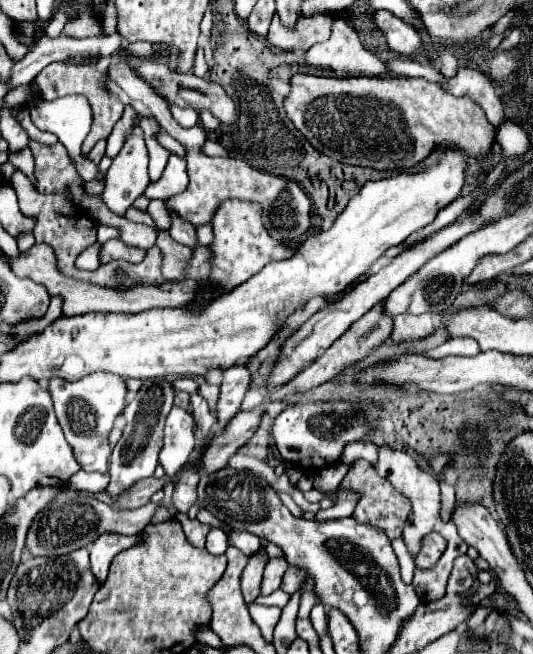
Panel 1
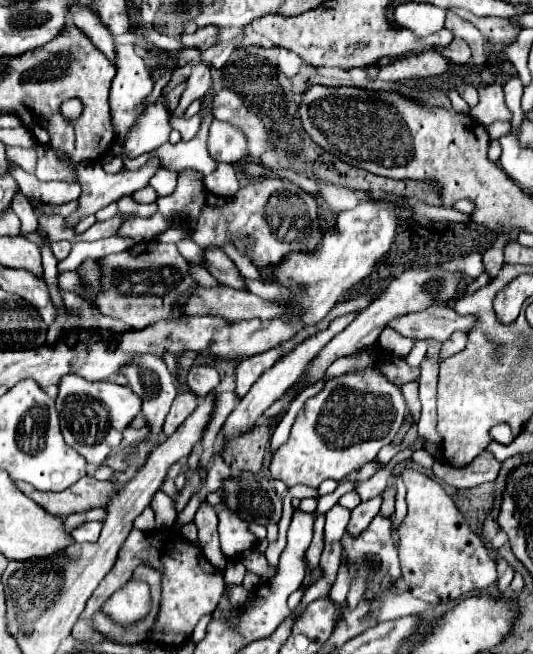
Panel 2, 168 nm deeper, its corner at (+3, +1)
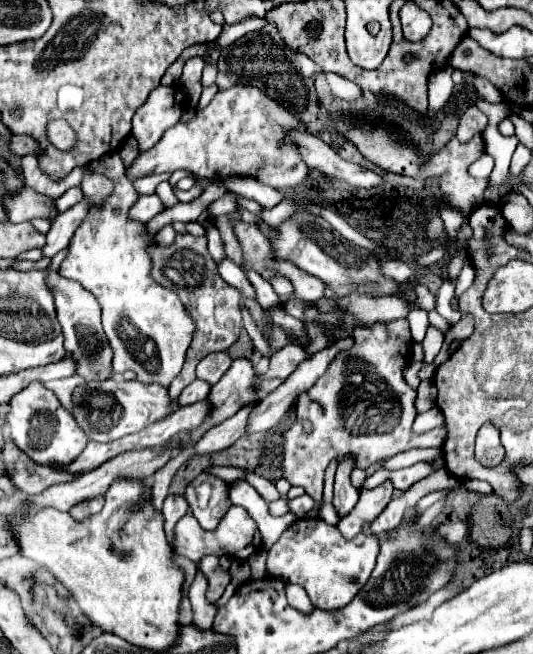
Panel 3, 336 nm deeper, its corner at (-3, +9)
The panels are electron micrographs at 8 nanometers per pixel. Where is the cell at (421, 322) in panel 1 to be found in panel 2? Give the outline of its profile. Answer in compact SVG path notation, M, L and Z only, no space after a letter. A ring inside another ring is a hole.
M385 328L385 330L381 332L377 344L381 346L383 352L387 352L387 354L391 354L391 356L407 356L407 354L411 352L415 340L413 340L413 338L405 338L405 336L397 334L397 332L391 330L391 328Z

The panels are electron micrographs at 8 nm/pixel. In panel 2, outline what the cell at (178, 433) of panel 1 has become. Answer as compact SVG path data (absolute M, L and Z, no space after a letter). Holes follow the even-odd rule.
M177 394L167 418L165 418L165 424L163 424L163 436L169 438L181 424L183 420L197 408L197 396L195 394Z

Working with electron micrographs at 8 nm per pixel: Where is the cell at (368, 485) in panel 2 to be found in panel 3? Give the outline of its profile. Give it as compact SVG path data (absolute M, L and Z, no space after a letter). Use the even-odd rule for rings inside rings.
M433 406L431 410L421 412L421 414L417 416L417 420L415 420L415 424L413 424L413 430L415 430L415 432L427 432L427 430L433 430L433 428L443 426L443 424L445 424L443 414L439 412L437 406Z

